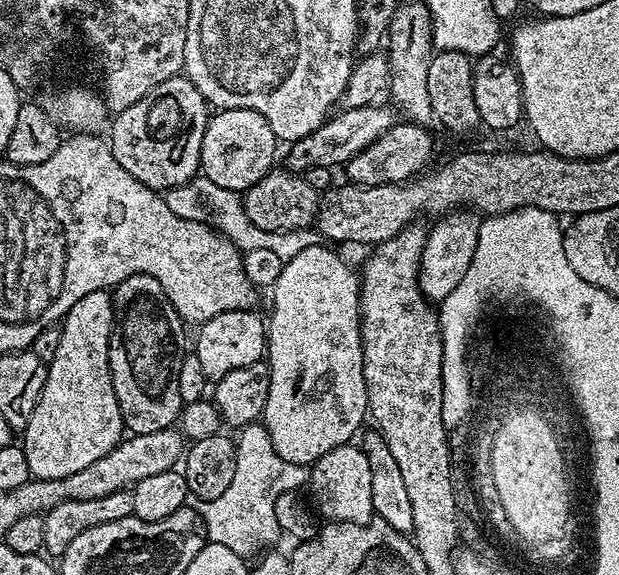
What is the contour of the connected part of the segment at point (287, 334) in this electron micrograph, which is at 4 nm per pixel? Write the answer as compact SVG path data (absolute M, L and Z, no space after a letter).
M304 247L293 254L292 259L283 264L281 275L275 286L271 288L272 316L266 319L268 332L268 346L266 348L266 362L268 365L268 380L270 389L264 402L264 414L262 424L269 431L270 440L273 441L274 449L284 460L311 465L318 462L323 455L330 453L330 449L338 449L343 443L352 443L358 432L365 426L364 415L369 414L368 398L366 397L366 377L364 376L364 346L362 345L362 333L360 332L360 275L340 255L335 255L328 247Z

